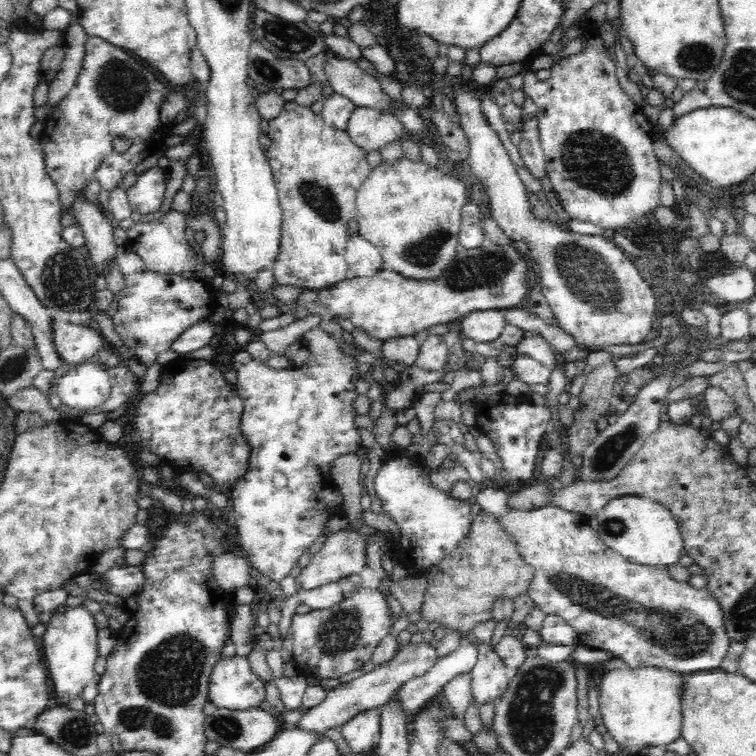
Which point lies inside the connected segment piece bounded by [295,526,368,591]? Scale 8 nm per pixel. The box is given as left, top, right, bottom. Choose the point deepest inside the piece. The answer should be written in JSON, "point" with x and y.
{"point":[343,553]}

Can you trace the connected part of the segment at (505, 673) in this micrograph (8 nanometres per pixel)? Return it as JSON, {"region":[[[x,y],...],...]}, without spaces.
{"region":[[[480,642],[478,649],[477,664],[471,671],[471,698],[477,708],[498,700],[506,692],[511,680],[511,672],[492,646]]]}

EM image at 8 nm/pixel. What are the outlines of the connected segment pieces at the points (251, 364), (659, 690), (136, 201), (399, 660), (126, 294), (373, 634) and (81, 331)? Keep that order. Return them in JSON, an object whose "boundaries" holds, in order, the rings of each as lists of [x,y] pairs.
{"boundaries":[[[[319,326],[305,332],[302,342],[310,351],[308,362],[292,364],[292,368],[270,369],[266,363],[254,360],[248,351],[240,351],[231,357],[237,374],[236,389],[245,403],[241,429],[253,447],[250,470],[242,482],[232,486],[232,510],[234,516],[240,518],[235,524],[246,559],[262,576],[274,582],[280,582],[290,574],[299,558],[326,532],[326,522],[342,513],[343,494],[330,473],[332,464],[344,454],[356,454],[363,446],[354,424],[354,419],[359,416],[354,410],[354,400],[358,398],[354,372],[360,362],[356,356],[350,356],[341,341],[337,342]]],[[[654,666],[599,671],[599,714],[616,743],[640,752],[651,747],[665,748],[681,738],[684,693],[689,676],[682,671]]],[[[162,168],[142,171],[135,183],[127,190],[132,210],[142,215],[160,210],[166,192],[166,174],[162,172]]],[[[424,641],[418,644],[403,643],[398,653],[388,662],[382,663],[360,678],[354,678],[346,684],[339,685],[335,690],[327,692],[326,698],[318,706],[302,711],[301,718],[290,727],[316,731],[319,735],[323,734],[327,728],[340,728],[358,713],[380,709],[386,705],[386,702],[389,702],[406,682],[426,674],[438,658],[437,650],[430,643],[426,644]]],[[[150,269],[124,275],[126,287],[117,301],[118,310],[112,313],[114,330],[129,347],[133,356],[144,366],[152,366],[156,356],[170,350],[172,342],[190,326],[209,320],[212,310],[219,306],[212,290],[196,278],[184,278],[173,272]]],[[[360,585],[352,588],[349,595],[332,608],[311,610],[309,614],[294,614],[292,618],[292,644],[294,645],[293,660],[299,674],[309,674],[319,679],[339,680],[351,671],[360,670],[365,662],[371,660],[378,644],[387,636],[392,628],[391,612],[388,600],[380,587],[370,588]]],[[[58,319],[52,320],[52,339],[66,365],[91,362],[104,346],[96,329]]]]}

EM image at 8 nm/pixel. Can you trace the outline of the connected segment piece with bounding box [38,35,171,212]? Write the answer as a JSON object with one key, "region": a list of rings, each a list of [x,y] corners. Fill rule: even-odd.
{"region":[[[90,35],[85,44],[85,56],[70,92],[55,106],[45,119],[45,127],[39,142],[45,151],[45,167],[50,178],[57,182],[62,208],[71,212],[71,204],[83,194],[84,186],[98,181],[102,190],[112,191],[134,167],[150,156],[162,157],[167,150],[165,141],[166,124],[161,118],[162,102],[170,92],[169,83],[161,74],[146,64],[138,55],[114,45],[97,35]],[[114,138],[128,138],[133,146],[125,154],[114,151]]]}

